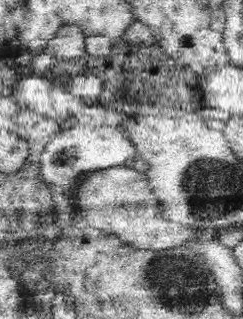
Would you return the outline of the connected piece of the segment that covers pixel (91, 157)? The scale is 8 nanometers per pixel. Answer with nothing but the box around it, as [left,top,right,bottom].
[42,125,138,229]

